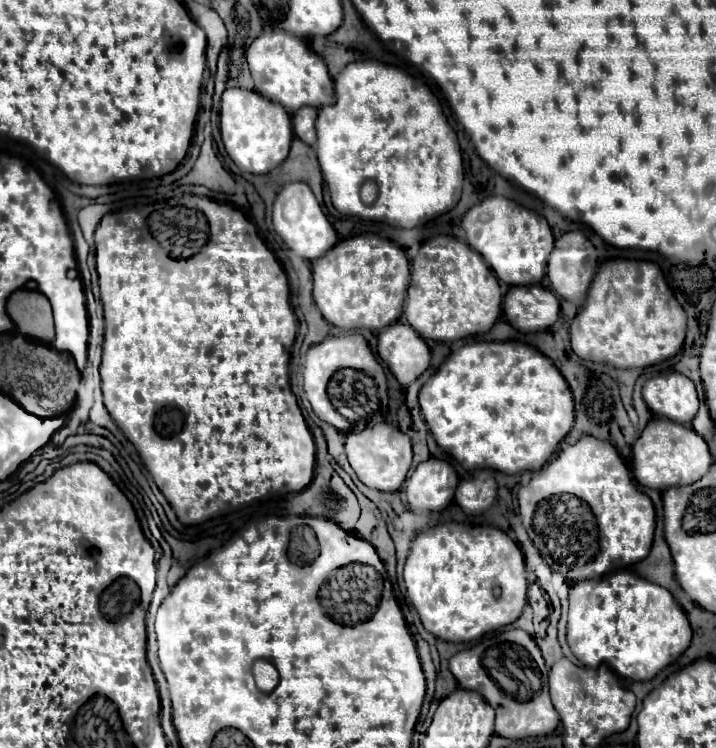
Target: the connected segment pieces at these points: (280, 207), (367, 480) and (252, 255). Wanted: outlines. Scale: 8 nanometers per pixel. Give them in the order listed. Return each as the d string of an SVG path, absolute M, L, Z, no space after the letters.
M303 182L285 184L281 188L273 204L273 226L275 232L281 236L281 240L287 244L287 248L291 248L295 254L299 254L305 260L315 260L323 256L323 252L333 248L339 241L337 232L333 230L327 216L323 214L311 188Z
M387 422L375 424L373 428L367 428L363 432L349 432L345 440L345 452L359 480L365 486L381 490L381 492L395 492L401 488L413 458L409 436L403 434L397 426Z
M189 196L189 200L185 200L183 204L193 204L195 208L199 208L207 220L209 220L209 244L207 244L207 256L203 258L203 252L201 252L201 258L187 258L187 260L173 260L169 256L163 254L163 248L157 244L157 240L149 234L149 229L147 227L147 218L155 210L153 206L155 203L148 205L133 206L126 209L122 209L116 212L107 213L107 216L103 216L103 220L97 224L95 232L93 233L94 238L94 252L96 259L96 270L98 274L99 288L101 288L101 302L103 302L103 312L105 320L105 333L104 333L104 342L103 342L103 364L101 364L101 380L103 380L103 402L105 402L105 408L109 410L111 418L117 422L117 426L123 430L123 434L127 436L127 440L137 448L145 468L149 470L149 474L153 476L157 488L163 492L163 496L167 498L167 502L173 506L177 518L181 524L185 526L191 526L191 524L197 524L203 520L203 508L207 508L207 504L219 500L219 502L225 502L225 504L231 504L231 506L243 506L243 504L249 504L253 500L259 500L263 496L267 496L269 492L301 492L307 484L310 484L311 478L313 478L313 468L316 464L316 452L315 452L315 442L313 442L313 436L305 424L305 418L297 406L297 400L289 388L289 356L291 356L291 346L295 342L295 334L297 334L297 322L295 322L295 314L293 314L293 309L290 304L290 290L289 284L287 284L287 276L283 272L283 268L279 266L279 262L275 260L275 256L267 250L267 246L263 244L263 240L259 238L257 234L257 228L243 216L241 210L235 210L231 208L229 204L221 204L221 202L215 202L215 200L209 200L209 198L199 198L199 196Z

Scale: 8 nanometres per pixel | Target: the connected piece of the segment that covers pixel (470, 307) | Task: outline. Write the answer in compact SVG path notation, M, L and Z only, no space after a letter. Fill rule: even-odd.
M453 236L425 241L411 262L411 284L403 306L407 322L427 340L453 342L489 332L501 314L501 290L483 256Z

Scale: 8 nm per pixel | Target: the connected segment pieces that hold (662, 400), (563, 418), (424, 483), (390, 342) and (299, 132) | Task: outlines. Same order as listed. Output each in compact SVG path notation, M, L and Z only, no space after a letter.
M679 372L649 378L643 384L643 400L655 416L665 416L679 424L689 424L699 408L695 384Z
M475 341L463 346L463 348L459 348L423 384L423 388L419 392L419 404L421 404L421 412L423 412L425 420L427 420L427 426L429 426L431 434L433 434L435 442L467 470L493 468L493 470L499 470L499 472L505 472L505 474L517 474L517 472L523 472L523 470L539 470L551 458L551 454L555 452L559 442L567 436L567 432L573 426L573 396L571 396L571 390L569 390L567 382L563 380L563 376L559 374L559 370L551 364L551 360L547 356L543 356L533 346L527 346L527 344L521 344L521 342Z
M429 458L421 462L407 480L405 494L411 510L441 512L453 500L457 488L457 472L445 460Z
M401 322L379 332L377 354L403 388L417 380L429 368L431 360L425 340L409 324Z
M311 106L301 108L299 112L293 114L293 130L295 130L295 136L301 138L303 142L307 142L309 146L313 146L317 142L315 120L317 120L317 110L311 108Z

